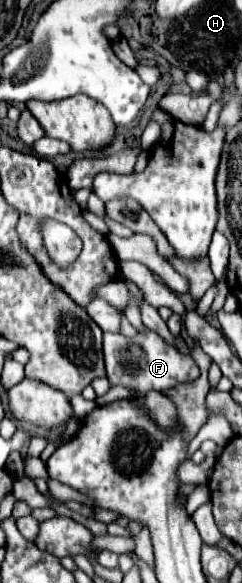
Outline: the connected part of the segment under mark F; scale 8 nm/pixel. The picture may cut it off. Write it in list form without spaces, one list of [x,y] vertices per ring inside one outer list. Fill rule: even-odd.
[[[148,331],[146,335],[140,335],[140,343],[126,339],[120,333],[104,333],[104,361],[106,361],[106,375],[112,381],[112,385],[124,383],[132,391],[140,391],[140,393],[150,389],[156,389],[156,391],[170,389],[170,387],[176,387],[178,383],[194,381],[200,375],[192,355],[180,353],[174,345],[162,341],[162,337],[152,331]],[[132,345],[140,347],[140,357],[138,353],[126,355]]]

